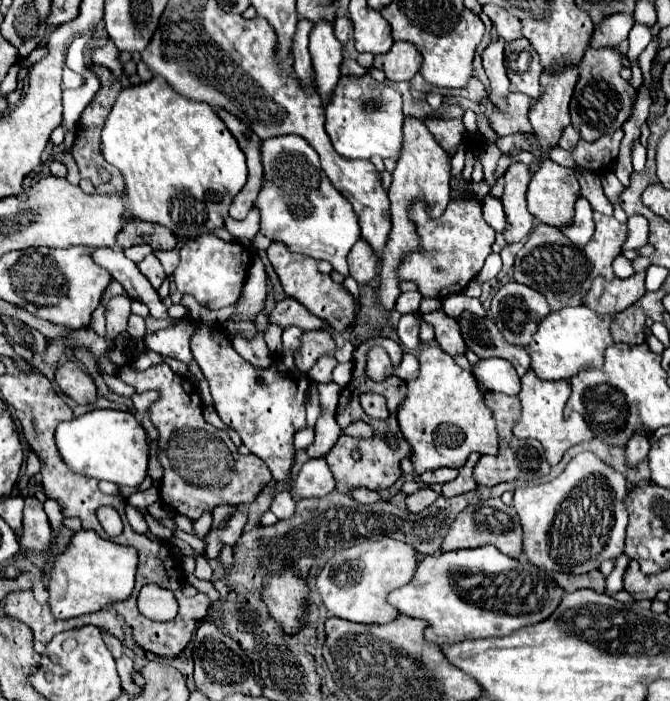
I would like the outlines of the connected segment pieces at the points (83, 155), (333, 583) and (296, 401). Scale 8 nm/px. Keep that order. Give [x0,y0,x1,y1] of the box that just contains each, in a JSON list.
[[71,65,125,195],[317,541,417,623],[191,327,309,483]]

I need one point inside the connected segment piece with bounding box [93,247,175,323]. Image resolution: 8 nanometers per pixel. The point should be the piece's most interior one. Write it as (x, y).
(113, 260)

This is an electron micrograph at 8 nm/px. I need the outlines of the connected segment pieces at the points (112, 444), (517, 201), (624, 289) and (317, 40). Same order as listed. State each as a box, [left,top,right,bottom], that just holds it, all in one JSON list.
[[55,409,149,487],[501,163,533,245],[583,273,645,315],[309,23,343,103]]

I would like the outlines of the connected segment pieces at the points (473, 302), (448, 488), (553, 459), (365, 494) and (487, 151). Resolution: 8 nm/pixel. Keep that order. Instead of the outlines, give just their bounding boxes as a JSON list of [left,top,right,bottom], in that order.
[[443,293,485,317],[441,453,481,497],[513,369,593,467],[353,487,379,505],[479,145,501,185]]

